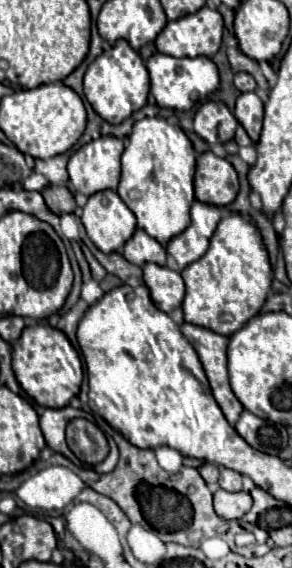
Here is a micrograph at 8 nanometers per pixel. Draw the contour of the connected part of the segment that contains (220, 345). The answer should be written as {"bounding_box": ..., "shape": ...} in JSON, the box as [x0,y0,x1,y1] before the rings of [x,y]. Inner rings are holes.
{"bounding_box":[180,322,244,426],"shape":[[[184,322],[180,328],[182,328],[182,334],[188,338],[188,342],[194,346],[196,354],[200,356],[200,362],[204,366],[204,372],[208,376],[208,382],[218,406],[222,408],[226,420],[234,426],[244,408],[228,382],[228,370],[226,370],[228,338],[188,322]]]}

